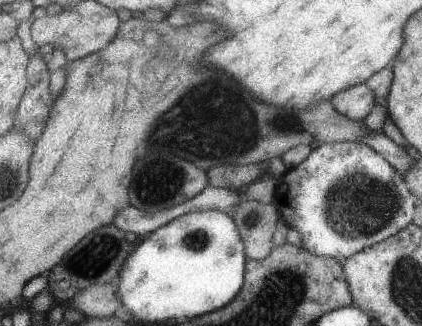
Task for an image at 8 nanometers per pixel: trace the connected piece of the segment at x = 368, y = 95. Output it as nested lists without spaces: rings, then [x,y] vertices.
[[[362,83],[346,89],[338,93],[332,101],[342,114],[355,121],[362,121],[364,118],[368,118],[374,112],[376,104],[380,102],[377,94],[370,88],[368,83]]]

